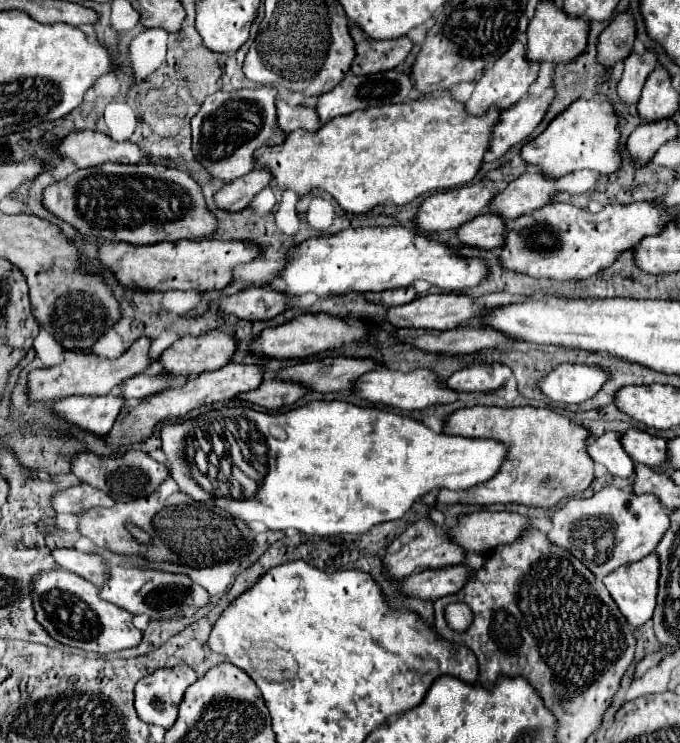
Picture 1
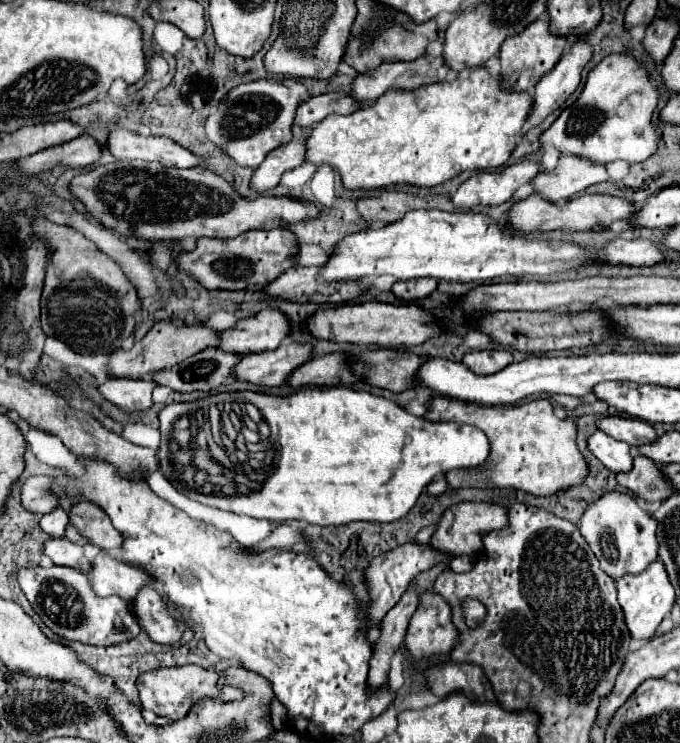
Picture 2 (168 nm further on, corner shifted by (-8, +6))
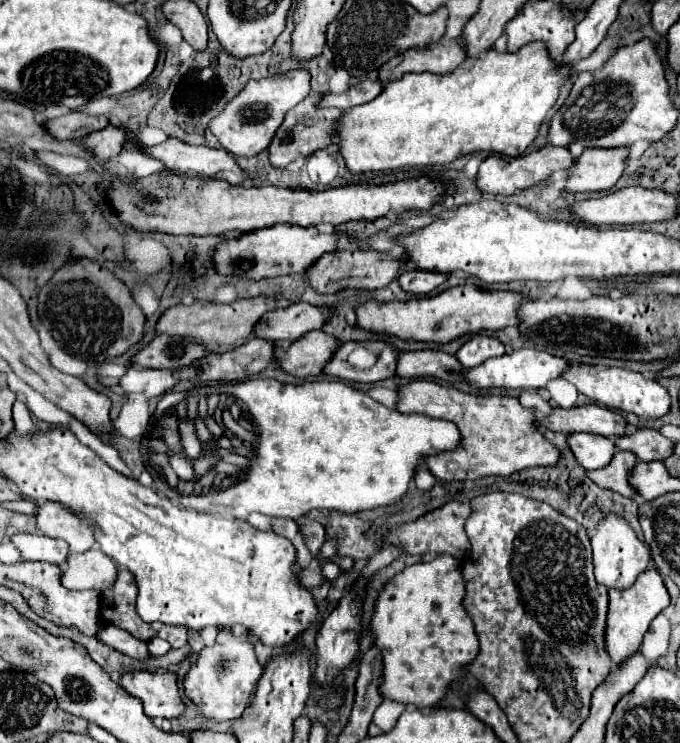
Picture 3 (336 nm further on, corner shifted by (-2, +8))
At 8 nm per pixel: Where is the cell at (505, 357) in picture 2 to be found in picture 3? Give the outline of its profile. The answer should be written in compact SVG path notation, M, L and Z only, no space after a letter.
M474 335L470 341L466 341L456 351L456 359L464 367L476 367L476 365L482 365L486 359L500 357L504 353L506 353L506 349L498 339L486 337L486 335Z

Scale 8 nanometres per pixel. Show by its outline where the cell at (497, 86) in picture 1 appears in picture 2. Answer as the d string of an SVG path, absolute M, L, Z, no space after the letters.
M534 21L532 25L528 25L518 37L510 37L502 49L500 49L500 61L502 61L502 77L504 77L504 85L510 89L510 79L512 75L516 75L516 81L512 81L512 89L514 91L532 91L532 79L534 85L540 81L540 77L544 73L548 73L558 59L562 57L562 49L568 43L566 37L560 37L556 33L552 33L548 29L548 21Z

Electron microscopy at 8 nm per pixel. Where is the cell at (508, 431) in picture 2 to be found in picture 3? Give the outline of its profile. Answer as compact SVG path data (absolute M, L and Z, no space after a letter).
M416 379L400 387L398 411L420 413L426 417L446 419L458 425L464 435L464 447L444 455L426 459L430 473L440 481L476 481L488 475L510 477L528 467L556 467L560 461L560 449L552 445L540 433L536 425L536 413L520 405L516 397L508 395L472 395L462 393L454 387L442 387L434 381Z

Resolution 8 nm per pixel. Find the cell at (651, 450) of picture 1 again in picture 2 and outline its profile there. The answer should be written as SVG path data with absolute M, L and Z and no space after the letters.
M608 415L608 417L600 417L596 421L596 427L604 433L608 433L610 437L628 443L630 447L638 447L638 445L646 445L646 443L654 443L656 441L656 429L640 419L628 419L628 417L618 417L618 415Z

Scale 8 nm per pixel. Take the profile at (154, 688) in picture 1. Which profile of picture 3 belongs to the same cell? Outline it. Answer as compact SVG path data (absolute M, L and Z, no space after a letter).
M148 669L128 671L120 677L120 687L144 703L148 717L180 717L186 711L186 703L180 697L178 675L172 671L152 673Z

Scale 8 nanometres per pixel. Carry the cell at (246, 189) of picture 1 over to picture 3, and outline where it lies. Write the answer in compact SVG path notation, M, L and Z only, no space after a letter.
M308 97L300 105L296 105L292 111L288 111L286 117L284 117L284 123L280 125L276 137L272 139L272 143L268 147L272 167L282 167L284 169L288 163L292 163L300 157L310 157L318 149L326 149L332 143L330 137L334 133L338 117L340 117L340 111L318 107L318 97L316 99Z

